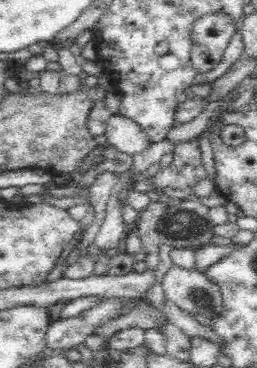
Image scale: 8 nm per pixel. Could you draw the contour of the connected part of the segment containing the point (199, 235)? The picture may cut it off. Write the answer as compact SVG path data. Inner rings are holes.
M191 196L180 200L179 205L167 207L157 230L163 245L194 249L210 243L212 227L208 207Z

